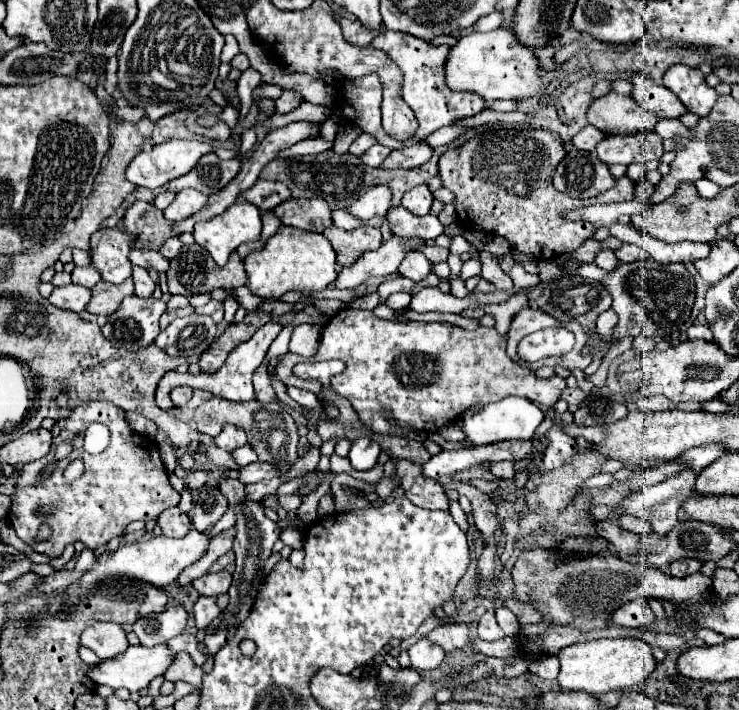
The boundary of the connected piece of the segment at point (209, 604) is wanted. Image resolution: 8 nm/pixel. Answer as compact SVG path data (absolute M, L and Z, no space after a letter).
M200 596L198 602L194 604L194 620L196 620L196 628L206 628L216 616L220 614L220 608L216 604L214 598L206 598L206 596Z

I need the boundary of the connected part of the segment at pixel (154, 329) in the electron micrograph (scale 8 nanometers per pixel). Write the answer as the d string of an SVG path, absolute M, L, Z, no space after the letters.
M128 296L120 308L108 316L108 322L102 326L102 334L114 346L136 352L138 348L146 348L156 340L160 334L158 320L164 310L164 300Z

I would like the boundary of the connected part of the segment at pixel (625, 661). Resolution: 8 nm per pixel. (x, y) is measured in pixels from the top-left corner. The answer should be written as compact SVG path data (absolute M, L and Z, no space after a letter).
M598 638L584 644L572 644L558 652L562 664L558 684L562 690L584 690L588 694L606 694L610 690L630 690L644 682L656 670L652 648L642 638Z

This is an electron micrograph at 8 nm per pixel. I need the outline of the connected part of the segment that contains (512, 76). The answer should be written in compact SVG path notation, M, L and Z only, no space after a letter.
M496 28L492 32L472 32L450 48L444 64L446 84L454 92L474 92L484 100L522 100L536 96L542 88L538 60L530 48L524 48L510 30Z

